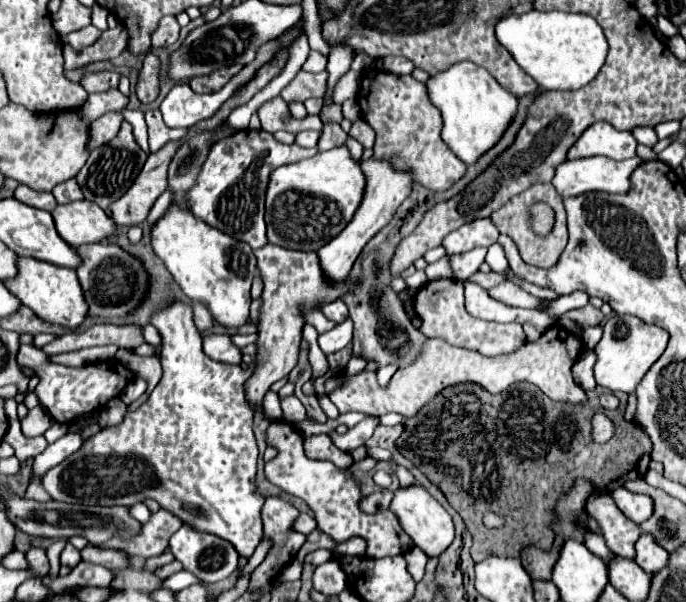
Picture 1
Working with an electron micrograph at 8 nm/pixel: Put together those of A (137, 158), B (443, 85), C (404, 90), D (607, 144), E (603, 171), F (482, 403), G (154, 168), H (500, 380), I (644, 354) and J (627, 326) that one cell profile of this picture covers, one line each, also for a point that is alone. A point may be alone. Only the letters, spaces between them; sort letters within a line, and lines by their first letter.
A
B
C
D
E
F
G
H
I J

